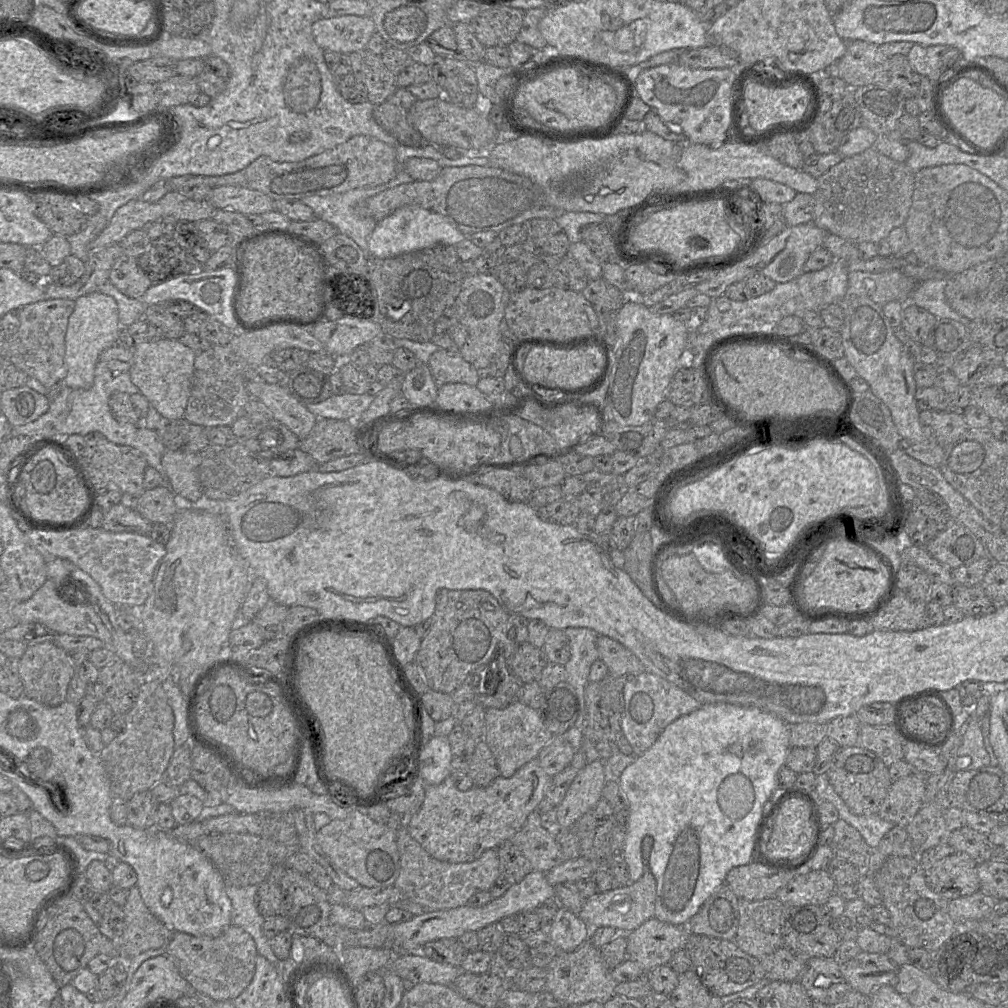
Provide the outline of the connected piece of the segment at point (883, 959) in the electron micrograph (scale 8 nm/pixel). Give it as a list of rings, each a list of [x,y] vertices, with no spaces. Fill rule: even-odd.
[[[861,951],[846,962],[840,962],[840,970],[851,990],[871,996],[881,986],[895,985],[899,967],[887,954]]]

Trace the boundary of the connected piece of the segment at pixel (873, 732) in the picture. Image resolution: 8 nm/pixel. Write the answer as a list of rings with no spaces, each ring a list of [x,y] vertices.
[[[860,724],[858,745],[878,755],[887,767],[904,758],[904,742],[891,725]]]

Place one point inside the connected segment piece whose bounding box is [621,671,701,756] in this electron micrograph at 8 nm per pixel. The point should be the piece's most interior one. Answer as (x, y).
(651, 702)

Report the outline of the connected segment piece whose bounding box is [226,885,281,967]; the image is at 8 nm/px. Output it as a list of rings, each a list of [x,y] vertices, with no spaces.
[[[226,885],[226,893],[232,904],[231,925],[239,926],[249,933],[255,941],[257,953],[276,967],[280,967],[281,962],[274,955],[269,939],[262,930],[265,918],[259,913],[255,903],[258,886]]]

